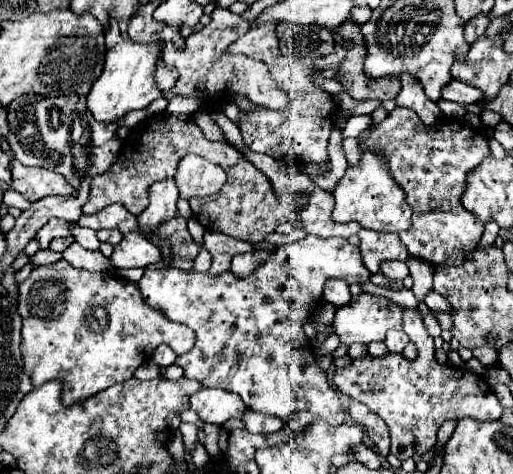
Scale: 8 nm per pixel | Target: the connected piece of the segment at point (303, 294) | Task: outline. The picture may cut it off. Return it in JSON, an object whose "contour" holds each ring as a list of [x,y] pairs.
{"contour":[[[307,235],[301,241],[281,245],[275,253],[249,277],[239,279],[231,271],[211,277],[207,273],[191,273],[181,269],[145,269],[145,275],[137,283],[145,301],[163,311],[167,319],[185,323],[197,335],[195,347],[177,357],[177,365],[183,367],[187,379],[199,381],[203,387],[219,387],[237,393],[243,403],[267,415],[275,415],[285,423],[297,419],[301,431],[309,427],[317,417],[325,419],[329,425],[341,425],[345,421],[345,411],[341,407],[337,391],[327,381],[325,371],[319,369],[311,341],[303,331],[303,323],[311,319],[321,303],[323,287],[329,279],[343,279],[349,285],[369,281],[371,273],[363,267],[359,245],[351,245],[347,239],[319,239]]]}

